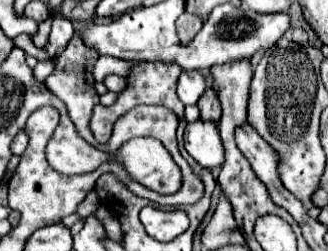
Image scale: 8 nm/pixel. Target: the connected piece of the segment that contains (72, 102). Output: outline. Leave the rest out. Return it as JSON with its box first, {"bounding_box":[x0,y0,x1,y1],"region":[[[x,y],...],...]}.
{"bounding_box":[46,35,100,147],"region":[[[74,35],[70,39],[68,47],[64,49],[64,53],[54,59],[54,71],[46,79],[46,87],[50,91],[54,91],[54,95],[58,95],[66,103],[68,113],[70,113],[70,117],[72,117],[78,133],[82,133],[82,137],[86,141],[90,141],[94,147],[100,147],[100,143],[90,133],[90,115],[92,115],[94,105],[100,103],[100,97],[98,97],[94,85],[90,83],[90,81],[94,81],[92,69],[94,69],[96,59],[98,59],[98,51],[90,51],[90,47],[86,47],[86,43],[82,43],[82,39],[78,39],[78,35]]]}

